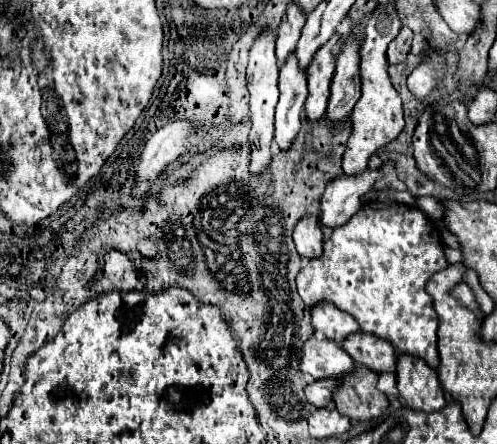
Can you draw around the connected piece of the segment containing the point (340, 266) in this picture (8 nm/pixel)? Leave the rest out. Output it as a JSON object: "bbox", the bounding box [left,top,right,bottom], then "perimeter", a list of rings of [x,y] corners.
{"bbox":[295,202,447,368],"perimeter":[[[367,202],[353,214],[343,226],[333,228],[329,240],[325,240],[323,254],[319,258],[311,258],[303,262],[295,284],[297,292],[307,306],[313,306],[317,300],[333,302],[337,308],[349,312],[363,332],[371,332],[395,348],[421,356],[431,368],[439,366],[437,356],[437,326],[439,318],[433,310],[431,296],[425,292],[427,280],[447,268],[447,260],[443,256],[443,244],[437,228],[427,220],[427,216],[407,204],[377,204]]]}

